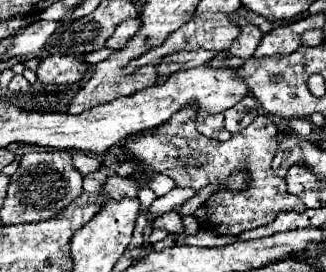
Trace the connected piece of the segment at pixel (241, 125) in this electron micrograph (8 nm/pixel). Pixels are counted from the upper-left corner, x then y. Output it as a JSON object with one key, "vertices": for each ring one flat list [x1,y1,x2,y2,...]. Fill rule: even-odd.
{"vertices":[[247,95,237,105,227,109,223,115,225,115,225,129,231,133,239,133,259,115,257,101,253,95]]}

